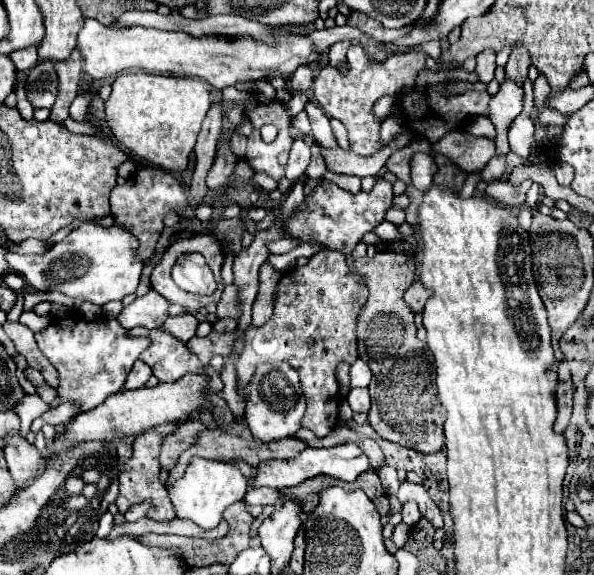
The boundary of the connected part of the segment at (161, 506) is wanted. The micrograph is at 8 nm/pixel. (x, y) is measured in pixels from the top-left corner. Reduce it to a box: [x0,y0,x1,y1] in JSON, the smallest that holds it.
[115,423,177,521]

